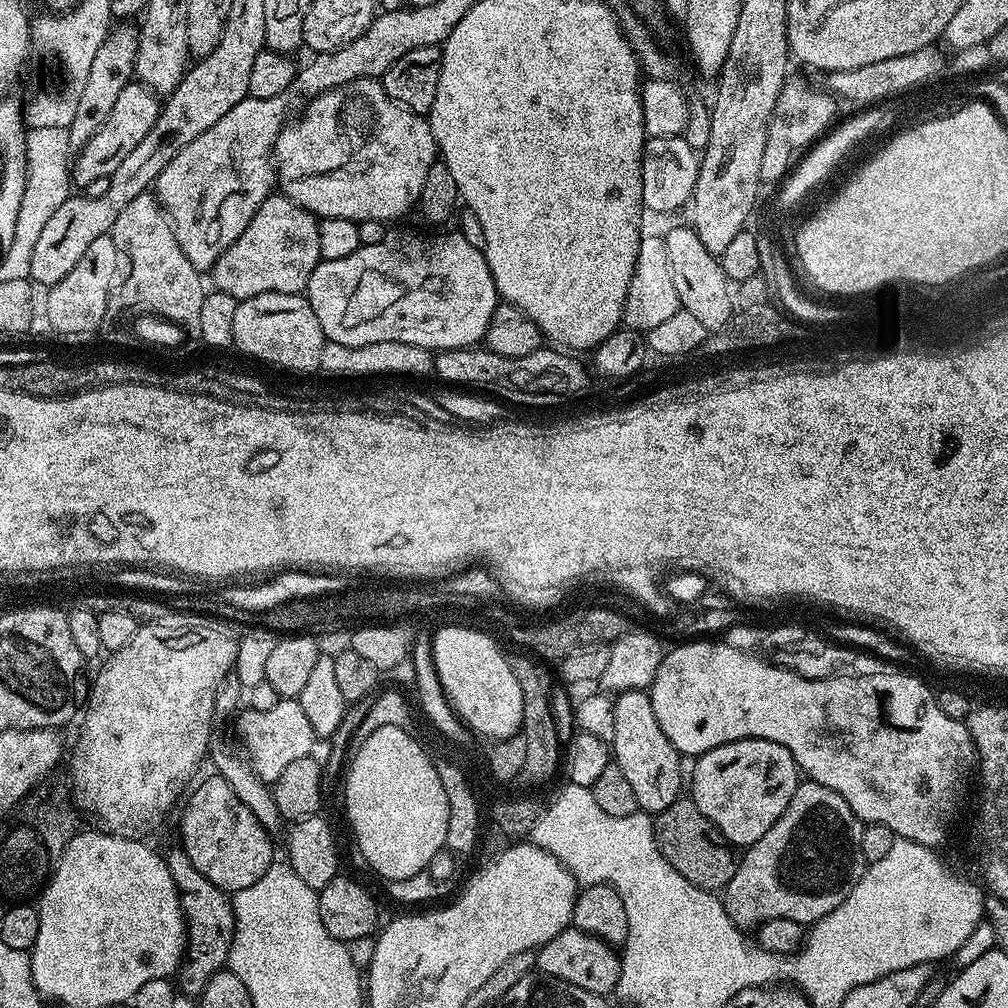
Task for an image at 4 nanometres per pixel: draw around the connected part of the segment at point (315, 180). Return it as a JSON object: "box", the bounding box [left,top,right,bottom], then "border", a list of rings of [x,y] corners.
{"box":[270,76,438,222],"border":[[[363,76],[349,84],[343,84],[337,88],[327,88],[317,96],[307,101],[308,109],[297,118],[296,121],[285,123],[279,134],[276,136],[276,144],[270,149],[271,159],[276,169],[276,184],[279,191],[290,198],[298,206],[302,206],[317,218],[350,218],[357,222],[361,220],[383,220],[391,222],[396,220],[408,207],[417,203],[420,191],[423,190],[423,183],[426,181],[426,174],[432,163],[438,160],[438,149],[436,139],[432,133],[432,127],[428,125],[423,115],[417,114],[404,104],[399,104],[390,94],[386,94],[383,83],[375,76]]]}

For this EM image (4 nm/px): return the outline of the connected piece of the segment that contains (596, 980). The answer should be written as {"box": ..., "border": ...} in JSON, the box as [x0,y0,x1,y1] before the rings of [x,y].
{"box":[535,926,621,997],"border":[[[569,926],[563,928],[554,938],[550,938],[550,942],[540,945],[535,953],[535,967],[545,977],[565,980],[574,986],[582,986],[582,990],[590,990],[596,996],[607,997],[608,992],[616,992],[616,984],[620,981],[621,957],[621,953],[607,940]]]}

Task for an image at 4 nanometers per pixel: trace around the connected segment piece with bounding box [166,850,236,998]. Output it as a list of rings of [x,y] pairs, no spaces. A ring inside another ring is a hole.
[[[182,850],[167,853],[168,869],[174,878],[174,886],[180,895],[180,909],[184,911],[184,931],[186,933],[186,955],[178,969],[178,988],[192,998],[199,997],[200,991],[210,982],[215,972],[227,965],[228,951],[232,945],[232,932],[236,929],[236,919],[232,913],[229,893],[224,892],[214,882],[210,882],[194,866]]]

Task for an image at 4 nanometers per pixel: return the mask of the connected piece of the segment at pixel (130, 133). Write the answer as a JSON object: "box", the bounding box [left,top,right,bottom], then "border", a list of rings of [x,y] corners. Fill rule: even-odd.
{"box":[70,82,161,190],"border":[[[129,82],[114,101],[114,110],[110,110],[110,118],[106,118],[106,122],[98,126],[90,142],[83,144],[75,153],[70,167],[71,183],[82,190],[97,178],[112,176],[114,170],[118,170],[118,166],[126,158],[126,154],[130,154],[130,150],[134,150],[134,146],[138,146],[138,142],[142,142],[142,138],[150,132],[150,126],[154,126],[161,107],[161,101],[143,84]]]}

